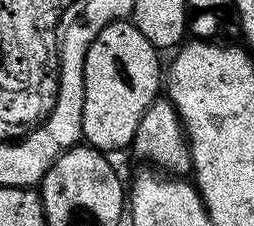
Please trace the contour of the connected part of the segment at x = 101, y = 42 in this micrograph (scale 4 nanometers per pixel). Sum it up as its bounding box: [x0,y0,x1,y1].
[82,20,164,155]

